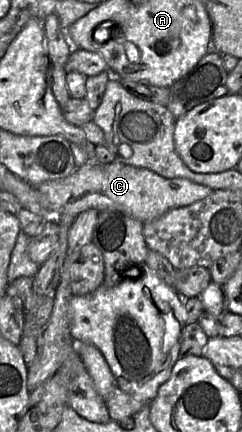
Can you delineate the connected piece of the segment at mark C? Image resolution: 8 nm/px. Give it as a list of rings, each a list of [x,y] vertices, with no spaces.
[[[118,160],[103,163],[88,161],[76,168],[69,176],[45,181],[34,186],[42,206],[56,215],[79,214],[95,209],[127,213],[143,223],[150,222],[166,212],[191,205],[208,197],[214,190],[185,178],[164,178],[146,169],[122,163]]]

